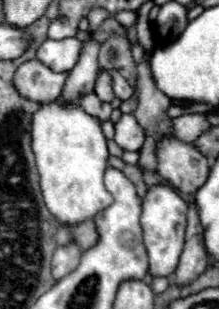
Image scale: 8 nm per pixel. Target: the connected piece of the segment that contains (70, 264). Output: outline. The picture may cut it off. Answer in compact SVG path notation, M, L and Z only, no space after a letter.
M70 242L66 246L58 246L54 252L54 258L52 258L52 276L56 280L60 280L66 274L70 274L78 266L80 256L82 256L82 248L78 248L78 244L74 244L74 242Z

